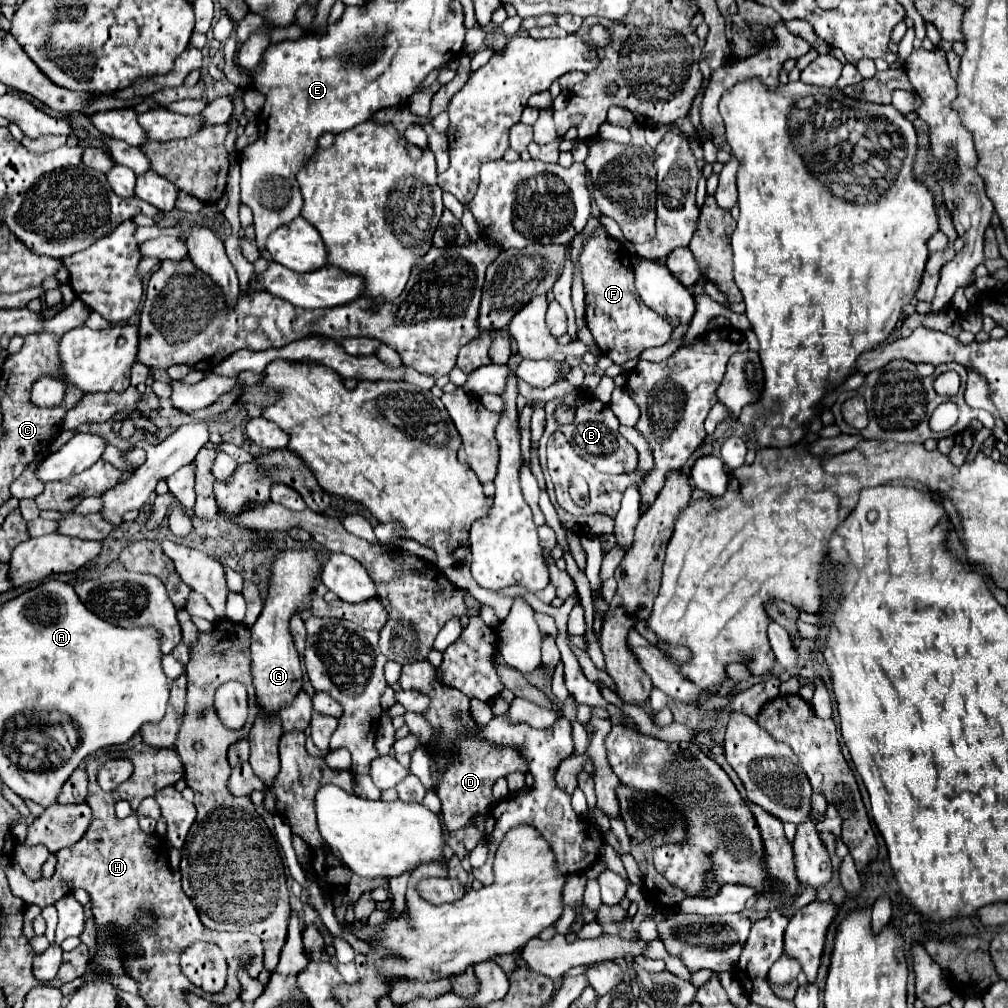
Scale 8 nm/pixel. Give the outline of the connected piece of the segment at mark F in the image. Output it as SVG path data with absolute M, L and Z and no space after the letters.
M598 226L586 242L580 254L580 266L586 290L586 326L590 328L600 352L614 364L624 364L636 358L640 352L654 346L664 346L670 340L674 326L648 308L634 290L628 248L614 240L602 226Z

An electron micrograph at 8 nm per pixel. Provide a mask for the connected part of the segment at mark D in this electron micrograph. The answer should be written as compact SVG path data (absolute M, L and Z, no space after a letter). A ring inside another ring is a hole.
M416 662L402 666L402 674L398 684L402 690L416 690L420 694L426 694L430 698L430 708L422 714L432 730L434 740L426 746L426 752L430 756L450 756L446 760L446 768L442 772L442 778L436 784L436 794L442 802L442 820L446 824L448 832L456 832L464 828L476 814L486 814L492 800L492 786L498 778L504 778L508 772L528 772L526 758L516 748L500 748L492 742L484 740L482 736L472 734L474 720L470 716L470 698L466 698L458 690L450 690L448 686L442 686L436 678L436 668L430 666L430 662ZM456 720L464 722L464 728L460 732L460 726Z

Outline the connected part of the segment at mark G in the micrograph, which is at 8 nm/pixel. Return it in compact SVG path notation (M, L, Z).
M294 548L294 550L280 550L276 562L272 564L270 592L260 618L252 626L252 646L250 646L252 684L256 690L256 704L260 706L262 714L278 714L280 708L288 706L302 690L300 656L294 648L288 622L296 614L296 608L312 590L320 564L318 558L320 554L314 552L312 548Z

